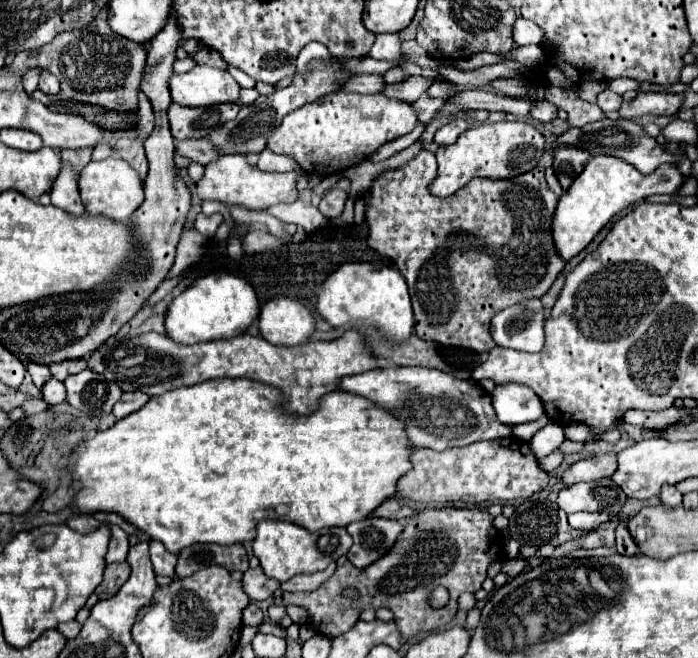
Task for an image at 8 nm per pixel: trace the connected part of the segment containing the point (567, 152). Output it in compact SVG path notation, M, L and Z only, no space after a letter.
M560 147L554 153L554 171L564 191L574 183L574 179L582 173L584 165L588 163L588 153L580 151L576 147Z

